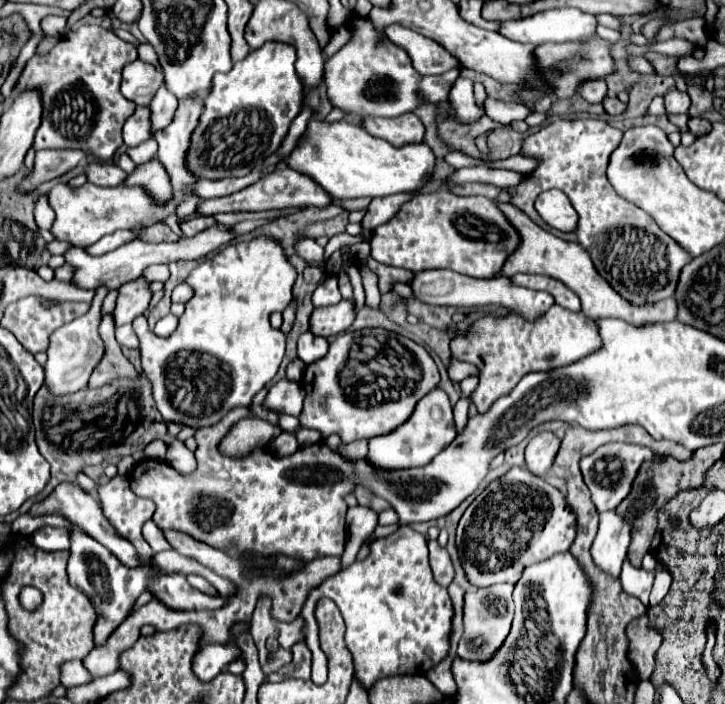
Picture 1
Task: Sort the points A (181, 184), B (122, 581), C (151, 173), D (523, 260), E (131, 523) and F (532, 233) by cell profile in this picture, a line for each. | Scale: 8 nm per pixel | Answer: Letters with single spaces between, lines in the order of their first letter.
A
B
C
D F
E

